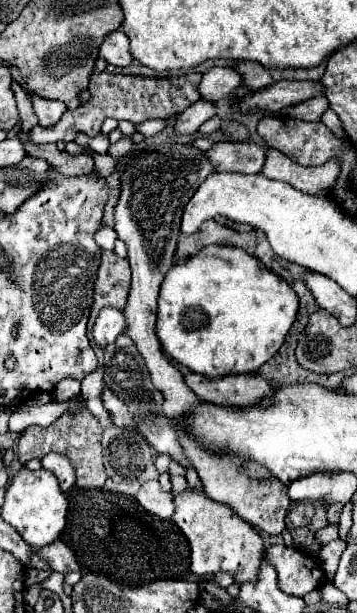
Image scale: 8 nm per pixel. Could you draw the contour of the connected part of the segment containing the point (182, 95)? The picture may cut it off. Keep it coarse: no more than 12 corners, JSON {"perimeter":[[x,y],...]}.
{"perimeter":[[93,73],[91,99],[31,145],[95,137],[107,117],[143,123],[195,103],[201,73],[167,79]]}

